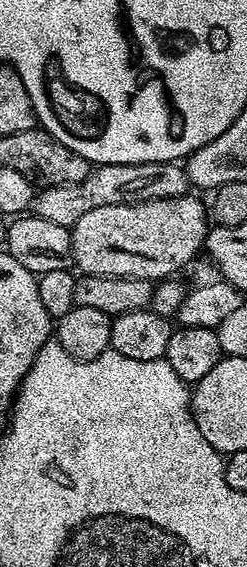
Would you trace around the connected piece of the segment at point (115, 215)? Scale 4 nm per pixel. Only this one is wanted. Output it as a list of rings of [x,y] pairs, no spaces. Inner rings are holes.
[[[193,195],[156,199],[131,205],[109,205],[96,207],[88,215],[72,226],[70,238],[74,252],[73,264],[78,265],[77,272],[82,275],[100,275],[101,277],[131,277],[157,283],[175,276],[177,269],[182,269],[197,253],[203,252],[208,232],[208,209],[201,205]]]

